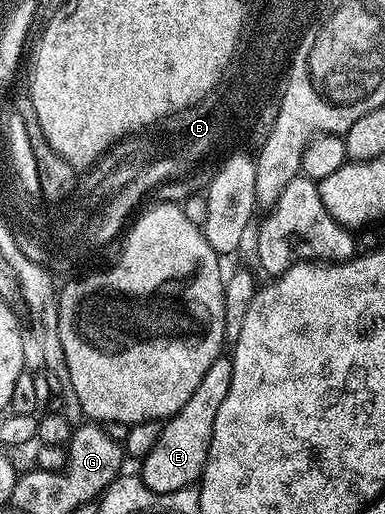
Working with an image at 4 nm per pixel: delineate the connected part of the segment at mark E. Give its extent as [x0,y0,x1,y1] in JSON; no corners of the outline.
[141,357,233,495]

